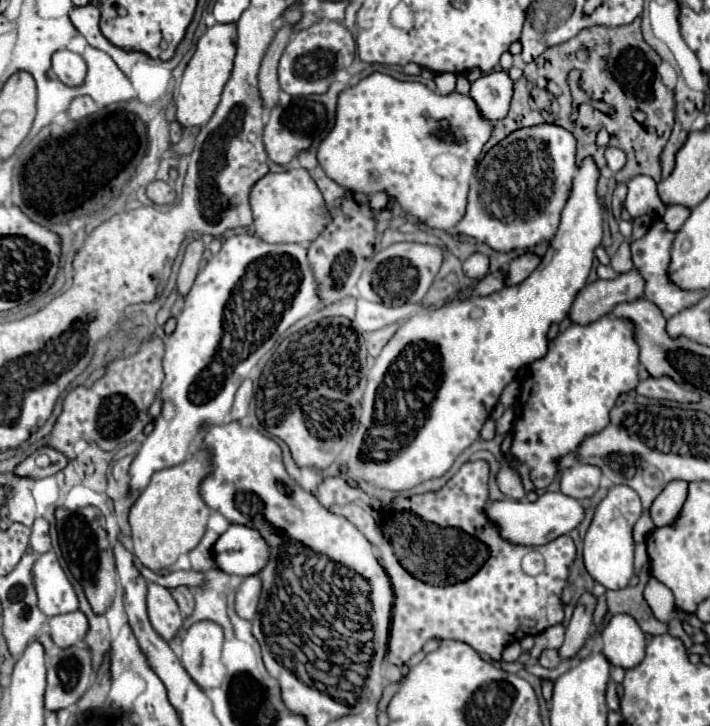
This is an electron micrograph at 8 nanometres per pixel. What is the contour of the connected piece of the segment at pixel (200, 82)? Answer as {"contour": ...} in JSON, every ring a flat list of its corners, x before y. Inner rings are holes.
{"contour":[[215,24,213,28,207,28,207,32,199,38,197,50,189,62,189,66,183,72,183,78,179,82,179,88,173,96,177,106,177,122,181,128,189,126,205,126,213,112,217,110,217,104,221,100,221,92,231,76,233,70,233,58,235,58,235,24]]}

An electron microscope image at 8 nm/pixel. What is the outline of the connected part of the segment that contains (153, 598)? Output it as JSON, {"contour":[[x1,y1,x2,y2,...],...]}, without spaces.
{"contour":[[147,584,147,610,153,630,167,642,171,642,183,628,183,614,167,588,159,584]]}

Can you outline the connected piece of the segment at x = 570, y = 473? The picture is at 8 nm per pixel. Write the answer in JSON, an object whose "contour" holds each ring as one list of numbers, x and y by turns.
{"contour":[[579,464,563,470,561,474,561,492,577,500,589,498,597,492,601,482,601,470,591,464]]}

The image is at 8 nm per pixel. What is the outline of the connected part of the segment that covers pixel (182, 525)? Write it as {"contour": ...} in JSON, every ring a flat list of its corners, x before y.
{"contour":[[197,450,183,464,155,472,151,482,149,482,149,486,139,494,139,498,131,506,129,524,131,524,131,532,133,532,133,536,131,536,131,540,133,540,133,554,135,554,135,558,139,560,141,566,145,566,145,568,149,568,153,572,161,572,165,568,171,568,181,554,191,552,201,542,201,538,205,534,205,528,207,528,207,518,209,518,211,510,199,496,199,484,209,474,209,468,211,468,209,466,209,452,207,450]]}

